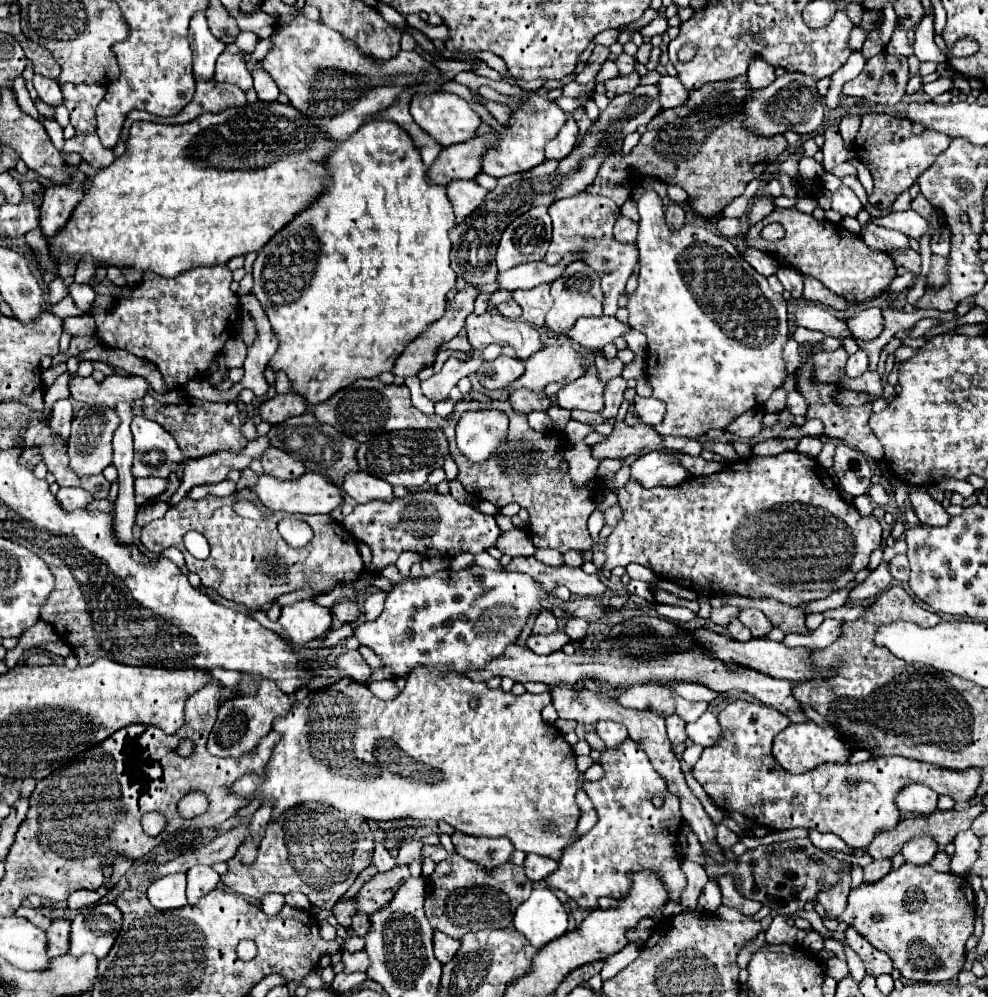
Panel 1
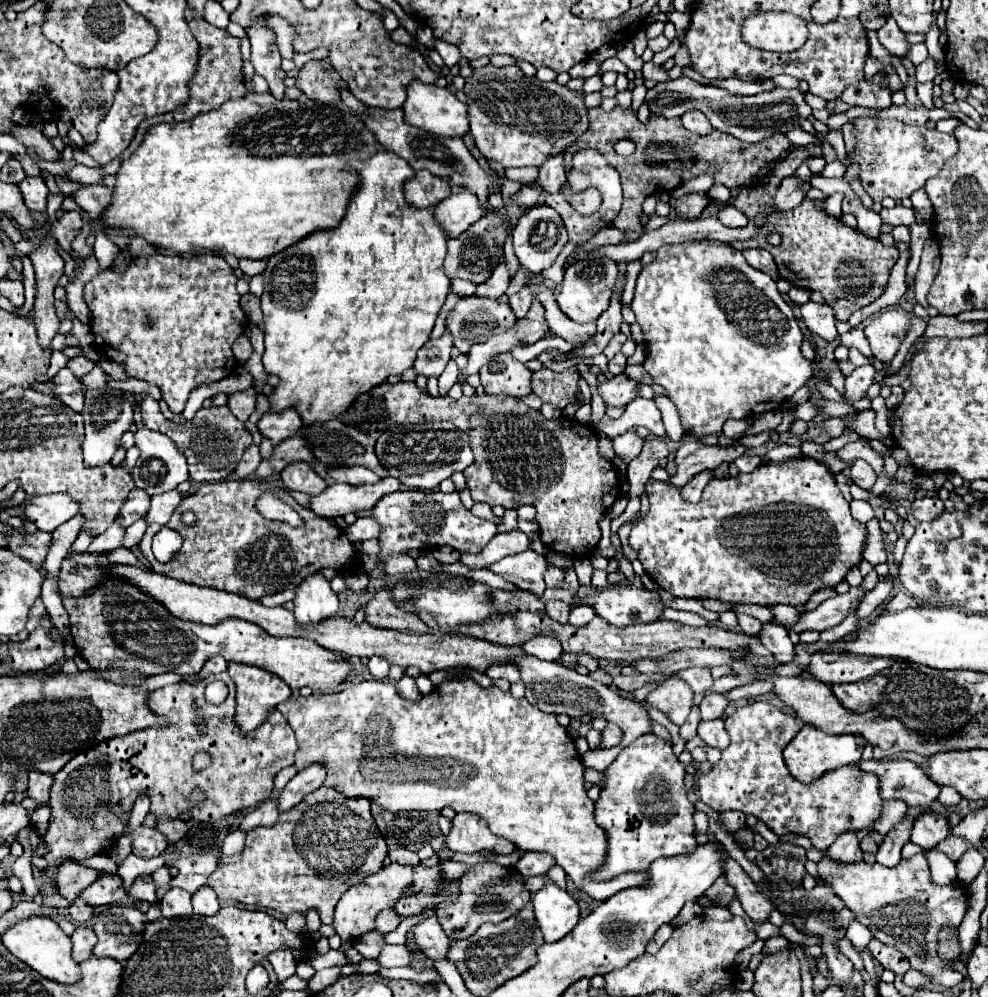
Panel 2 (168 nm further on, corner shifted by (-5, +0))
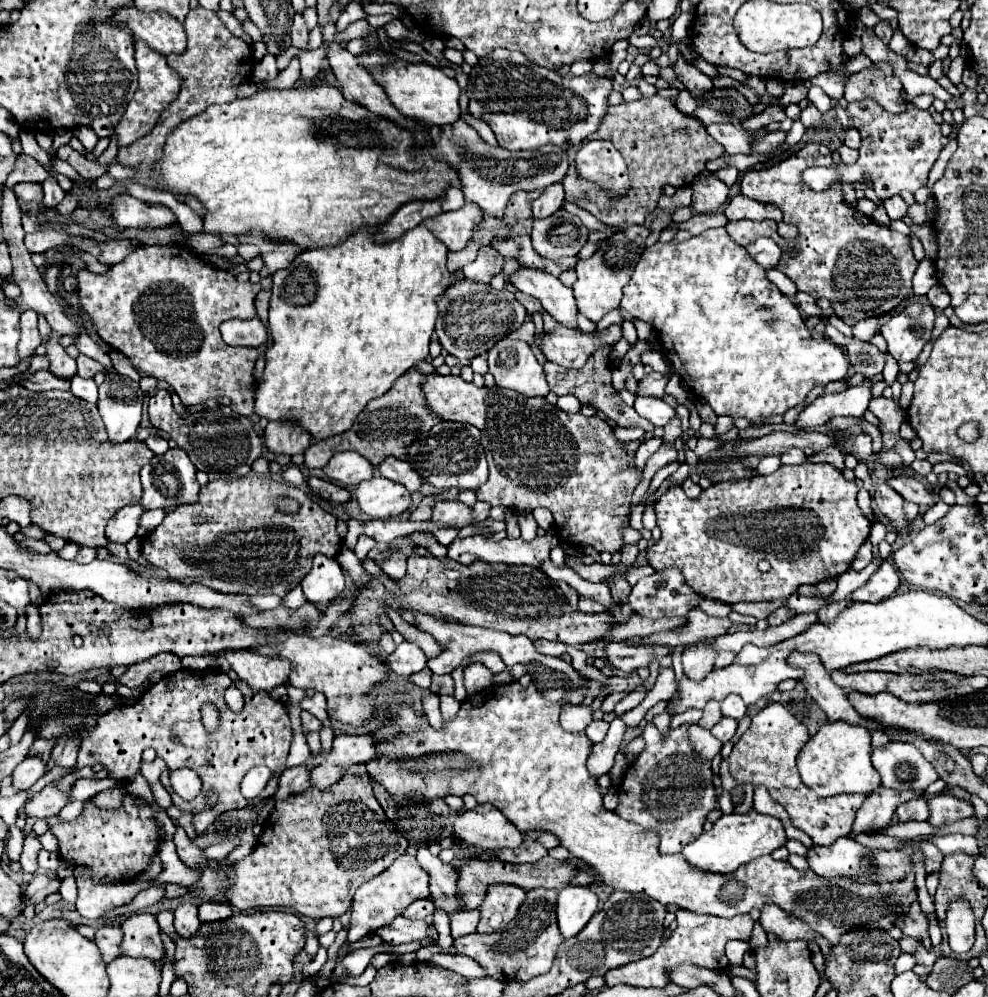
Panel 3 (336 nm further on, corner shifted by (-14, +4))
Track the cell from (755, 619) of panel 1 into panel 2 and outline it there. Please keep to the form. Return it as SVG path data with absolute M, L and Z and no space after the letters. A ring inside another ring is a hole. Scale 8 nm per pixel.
M764 623L762 631L760 631L760 641L762 645L774 655L774 659L778 659L780 665L786 665L794 659L794 643L788 637L788 631L784 625L778 623Z

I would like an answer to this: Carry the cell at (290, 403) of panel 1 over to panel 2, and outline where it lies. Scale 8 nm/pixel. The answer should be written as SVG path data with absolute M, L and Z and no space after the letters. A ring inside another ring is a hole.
M284 409L280 413L264 413L258 421L258 431L262 437L270 439L274 443L282 443L282 439L294 437L298 429L302 427L302 419L296 413L296 409Z

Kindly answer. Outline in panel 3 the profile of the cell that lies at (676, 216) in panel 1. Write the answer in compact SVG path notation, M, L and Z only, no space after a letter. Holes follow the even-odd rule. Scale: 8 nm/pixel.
M715 175L697 177L691 189L693 189L691 209L695 213L717 213L719 207L729 197L729 187L723 181L719 181Z

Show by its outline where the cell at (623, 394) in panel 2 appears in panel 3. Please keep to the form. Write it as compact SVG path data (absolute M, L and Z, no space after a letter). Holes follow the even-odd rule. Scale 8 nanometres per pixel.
M649 373L641 381L637 381L637 393L635 395L653 395L653 397L665 397L665 385L667 385L669 373Z

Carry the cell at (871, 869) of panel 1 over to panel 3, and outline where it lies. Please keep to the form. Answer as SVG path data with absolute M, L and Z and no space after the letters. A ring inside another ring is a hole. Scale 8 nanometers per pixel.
M915 797L911 801L905 801L897 809L897 817L899 817L901 823L907 823L907 821L927 821L927 817L929 817L927 801L923 797Z

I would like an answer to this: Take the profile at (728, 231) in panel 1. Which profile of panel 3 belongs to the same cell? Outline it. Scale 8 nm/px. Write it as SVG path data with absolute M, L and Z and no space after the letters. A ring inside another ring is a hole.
M741 193L729 199L729 203L725 207L725 217L729 221L741 221L741 219L751 219L751 221L773 219L773 221L781 221L783 219L783 215L781 215L781 211L777 207L751 201Z

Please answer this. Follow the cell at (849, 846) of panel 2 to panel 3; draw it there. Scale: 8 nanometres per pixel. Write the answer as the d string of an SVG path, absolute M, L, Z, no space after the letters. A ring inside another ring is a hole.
M885 787L875 789L869 797L867 803L863 803L863 807L857 811L855 823L853 823L853 831L849 837L857 837L861 833L877 833L881 829L885 829L895 813L895 809L913 799L919 797L921 793L915 791L891 791Z

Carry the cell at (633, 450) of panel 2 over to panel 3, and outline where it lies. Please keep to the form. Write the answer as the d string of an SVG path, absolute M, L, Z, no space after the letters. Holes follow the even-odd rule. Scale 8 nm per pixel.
M609 347L595 351L581 369L565 369L565 367L559 367L559 365L547 361L543 365L543 369L545 369L545 377L547 377L547 383L549 383L549 389L555 395L575 395L581 405L593 405L595 411L603 413L607 419L613 419L619 427L641 427L645 431L645 435L649 435L653 431L653 425L647 423L647 419L639 417L637 411L633 411L633 407L627 407L621 401L619 393L611 387L609 351L611 351Z

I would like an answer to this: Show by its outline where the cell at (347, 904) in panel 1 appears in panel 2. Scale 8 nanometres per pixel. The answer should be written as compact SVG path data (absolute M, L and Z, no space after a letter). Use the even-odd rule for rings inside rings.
M390 863L388 867L382 867L378 873L370 875L362 883L350 887L342 895L342 899L338 901L336 913L334 913L334 929L340 935L340 939L342 941L356 941L360 935L374 931L374 919L376 919L378 911L392 907L394 903L398 903L398 899L402 899L402 895L408 895L406 891L410 889L410 879L412 879L410 867Z

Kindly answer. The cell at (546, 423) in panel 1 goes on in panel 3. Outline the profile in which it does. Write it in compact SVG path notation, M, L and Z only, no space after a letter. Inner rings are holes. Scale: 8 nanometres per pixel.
M563 395L563 397L559 397L557 407L559 407L561 411L565 411L565 413L577 413L577 411L581 411L581 403L579 403L573 395Z

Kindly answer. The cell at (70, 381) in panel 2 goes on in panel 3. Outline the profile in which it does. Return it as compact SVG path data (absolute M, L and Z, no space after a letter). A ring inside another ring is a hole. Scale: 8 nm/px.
M37 371L35 375L31 375L29 379L21 381L23 387L31 389L31 391L47 391L47 389L59 389L59 391L69 391L71 387L71 379L63 379L53 375L51 371Z

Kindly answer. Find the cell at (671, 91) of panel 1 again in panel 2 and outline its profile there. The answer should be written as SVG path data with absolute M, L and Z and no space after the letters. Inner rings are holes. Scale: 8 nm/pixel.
M690 111L682 117L682 123L688 131L694 131L698 135L708 135L712 131L710 121L706 119L706 115L702 115L702 111Z

